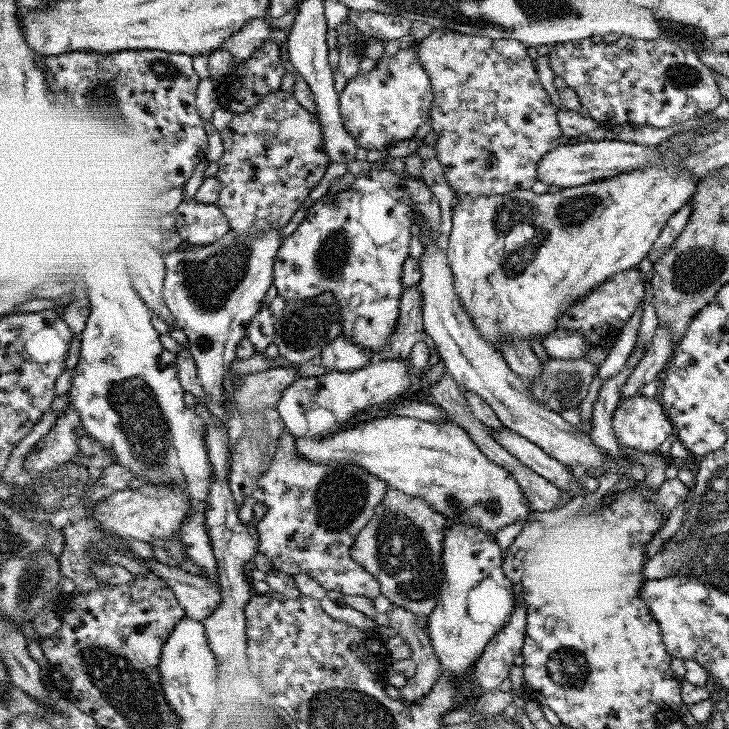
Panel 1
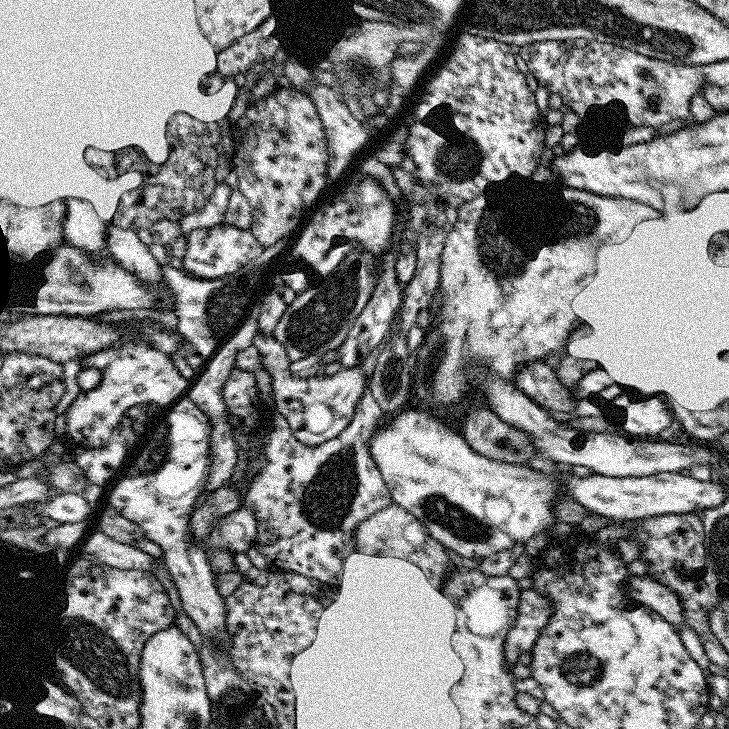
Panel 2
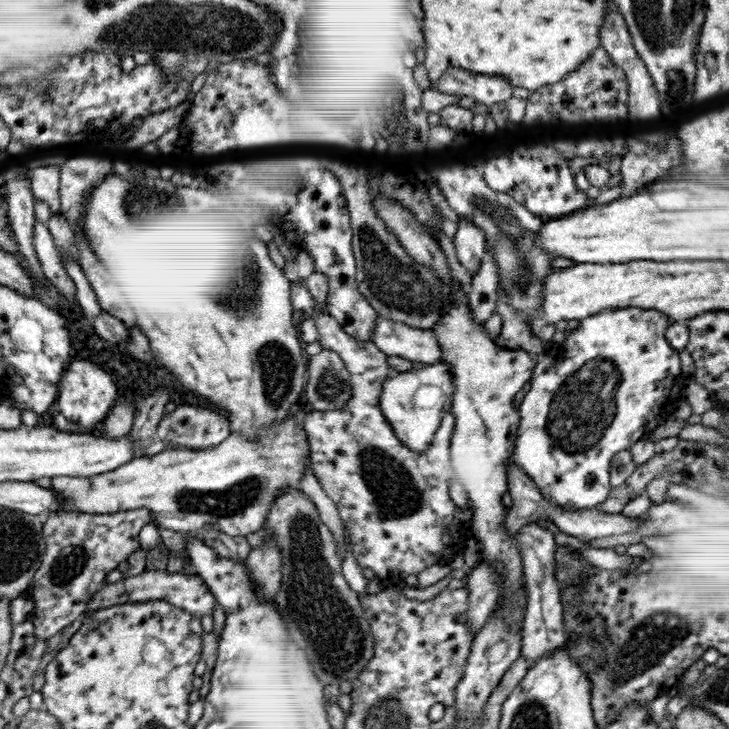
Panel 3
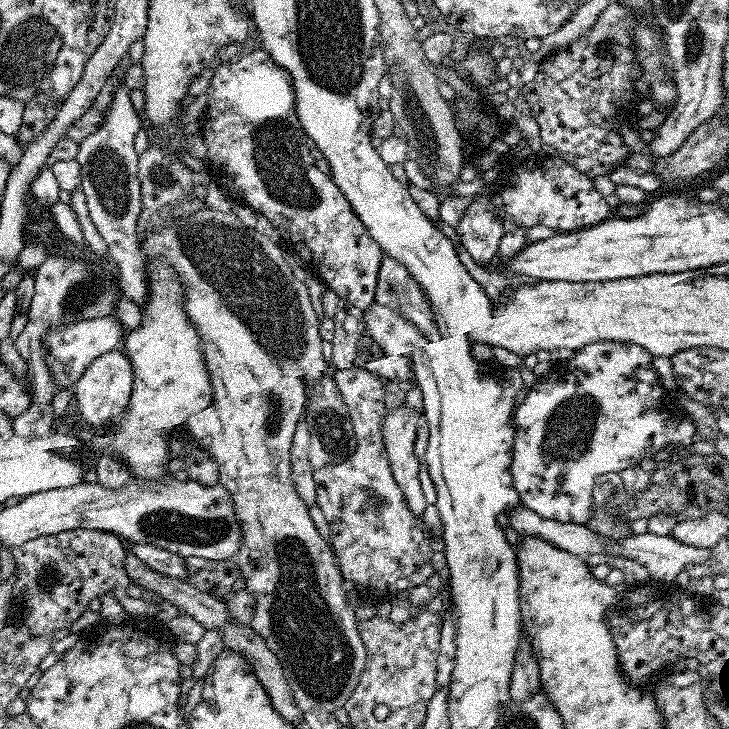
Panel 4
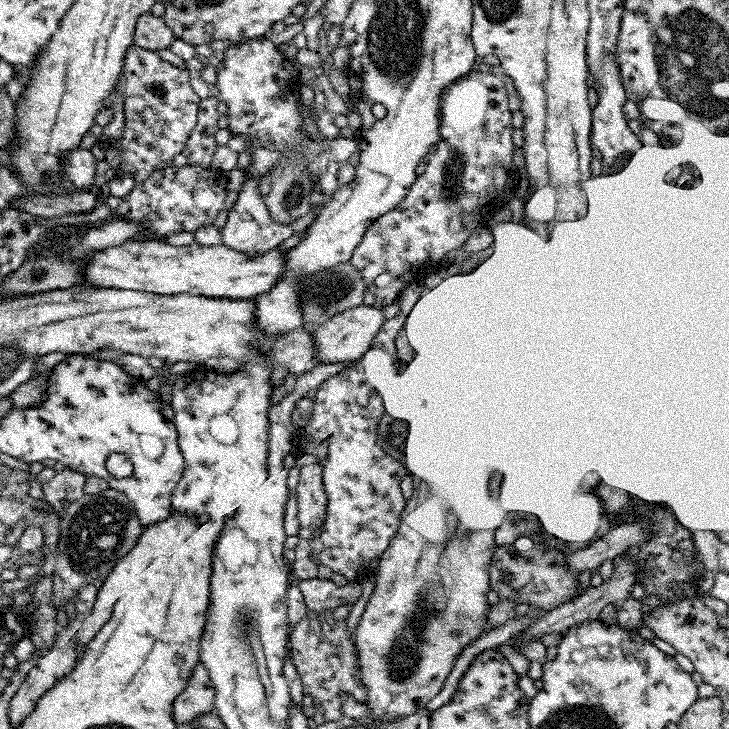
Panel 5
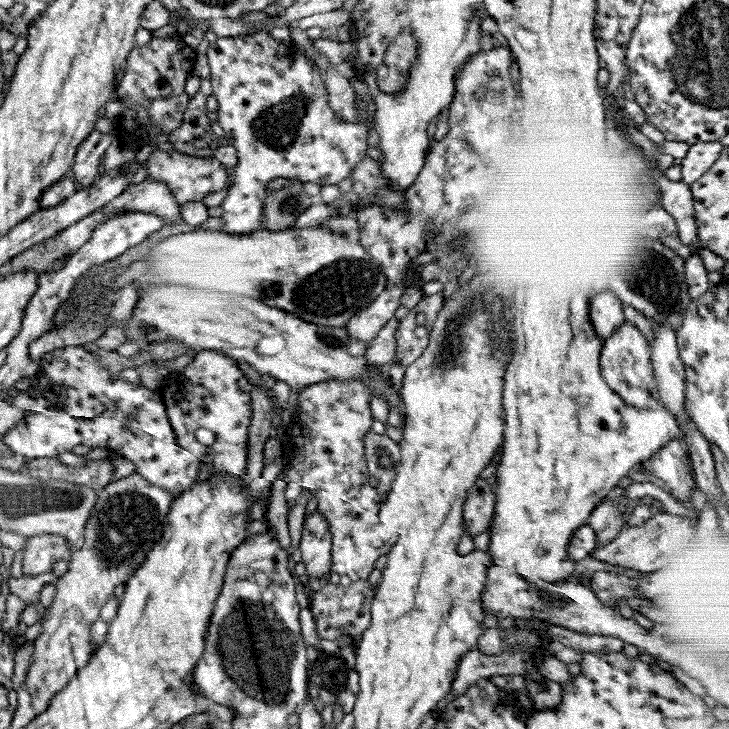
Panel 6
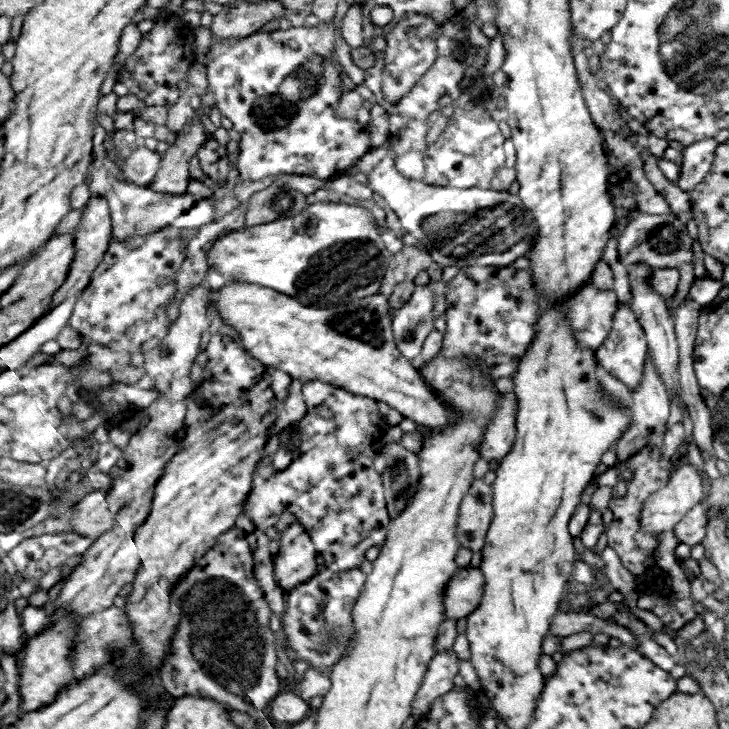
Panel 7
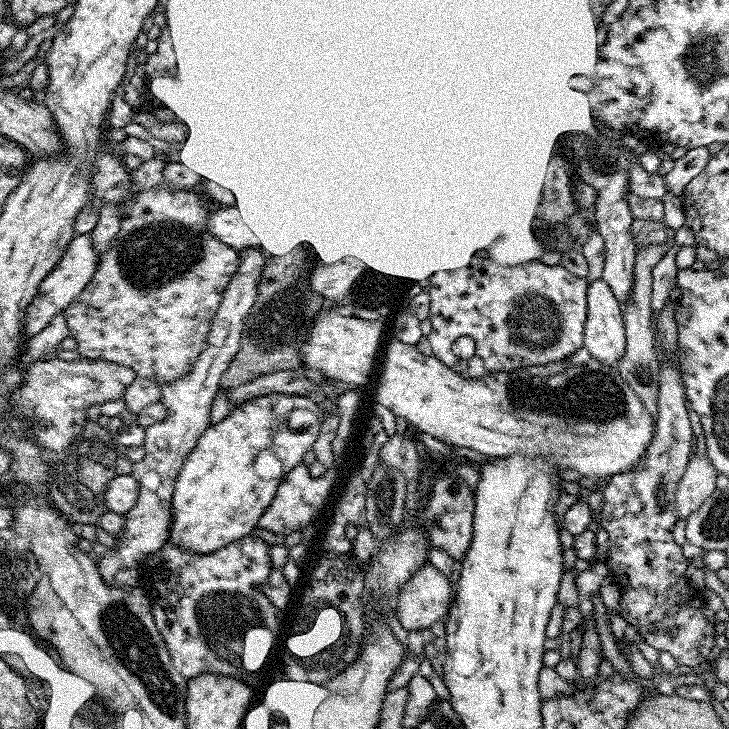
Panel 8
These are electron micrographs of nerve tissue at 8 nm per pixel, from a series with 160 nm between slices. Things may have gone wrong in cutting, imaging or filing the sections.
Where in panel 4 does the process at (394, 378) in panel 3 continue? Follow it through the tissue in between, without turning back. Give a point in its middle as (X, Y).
(400, 429)

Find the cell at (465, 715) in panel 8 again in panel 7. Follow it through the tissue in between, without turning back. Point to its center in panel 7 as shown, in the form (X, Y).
(564, 424)

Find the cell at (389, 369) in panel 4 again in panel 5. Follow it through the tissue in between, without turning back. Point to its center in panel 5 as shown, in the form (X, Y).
(345, 336)

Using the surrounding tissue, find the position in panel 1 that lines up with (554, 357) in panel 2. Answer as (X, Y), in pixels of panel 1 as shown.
(556, 362)

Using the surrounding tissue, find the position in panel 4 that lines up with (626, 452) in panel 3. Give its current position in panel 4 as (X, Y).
(616, 479)

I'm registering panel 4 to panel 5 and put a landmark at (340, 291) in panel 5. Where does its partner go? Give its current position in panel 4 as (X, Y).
(390, 278)

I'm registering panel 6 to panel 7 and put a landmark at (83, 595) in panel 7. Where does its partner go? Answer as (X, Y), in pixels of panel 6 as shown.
(83, 599)

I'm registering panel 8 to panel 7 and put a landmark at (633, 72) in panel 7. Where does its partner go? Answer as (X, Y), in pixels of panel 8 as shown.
(634, 85)

